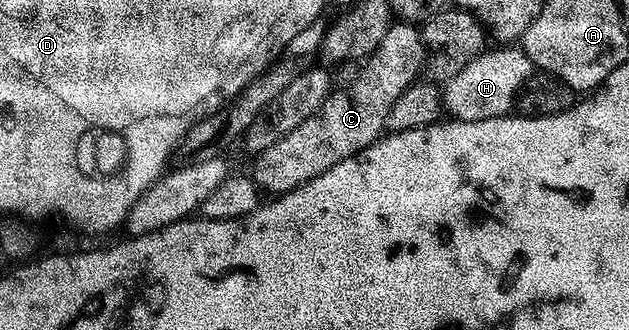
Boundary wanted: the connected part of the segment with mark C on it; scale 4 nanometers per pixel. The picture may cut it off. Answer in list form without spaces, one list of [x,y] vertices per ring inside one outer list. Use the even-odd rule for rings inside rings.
[[[397,20],[389,27],[386,38],[379,44],[378,48],[371,57],[362,65],[361,75],[354,80],[350,86],[345,86],[342,90],[334,89],[326,99],[323,100],[322,106],[313,115],[307,117],[303,123],[289,134],[282,136],[277,142],[267,147],[261,154],[256,155],[257,174],[255,181],[262,191],[270,190],[270,195],[280,196],[293,190],[297,186],[303,185],[307,180],[327,172],[339,160],[347,160],[352,154],[357,154],[363,148],[367,148],[378,138],[386,133],[385,121],[387,112],[391,112],[391,104],[403,96],[403,92],[408,86],[412,86],[418,81],[420,72],[426,65],[427,55],[425,44],[421,40],[421,31],[416,25],[410,24],[404,20]]]

